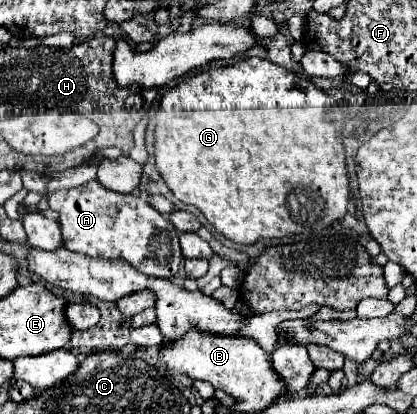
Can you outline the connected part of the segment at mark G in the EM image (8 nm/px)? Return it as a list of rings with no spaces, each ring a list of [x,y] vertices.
[[[246,58],[228,66],[214,66],[206,68],[204,72],[192,76],[192,80],[184,80],[170,88],[156,110],[156,128],[154,128],[154,160],[160,178],[172,190],[172,194],[186,204],[196,206],[206,220],[220,232],[222,236],[230,238],[238,244],[254,244],[260,238],[282,238],[288,234],[302,234],[312,232],[316,228],[330,226],[334,220],[340,220],[346,214],[348,204],[348,176],[346,176],[346,162],[344,162],[344,148],[342,148],[342,134],[338,128],[338,106],[336,102],[324,94],[312,80],[306,76],[298,76],[270,60],[262,58]]]

